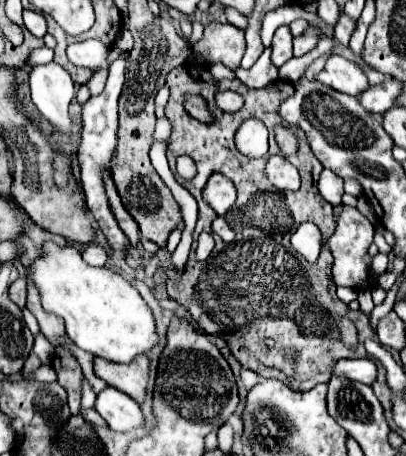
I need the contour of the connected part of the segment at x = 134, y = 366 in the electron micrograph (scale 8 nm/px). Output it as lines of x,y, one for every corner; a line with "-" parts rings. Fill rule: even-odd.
138,355
130,363
112,363
100,357
94,357
94,375
106,381
108,385
130,395
134,401
142,403
148,381
148,357

